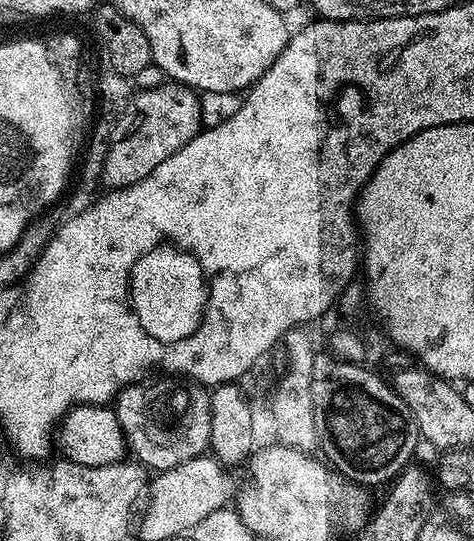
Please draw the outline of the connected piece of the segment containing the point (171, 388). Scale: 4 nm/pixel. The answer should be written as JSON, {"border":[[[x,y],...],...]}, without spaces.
{"border":[[[181,377],[161,378],[165,379],[131,383],[115,400],[117,421],[132,454],[137,454],[136,462],[149,469],[154,467],[157,473],[206,454],[211,437],[210,392],[202,384]]]}

